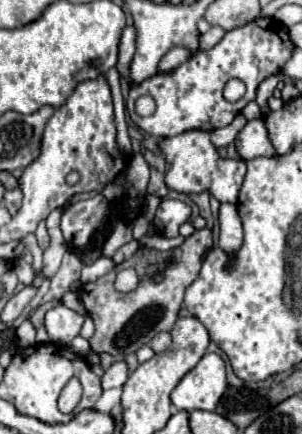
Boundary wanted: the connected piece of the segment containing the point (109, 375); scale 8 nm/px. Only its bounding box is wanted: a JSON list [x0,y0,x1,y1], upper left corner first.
[101,361,129,389]

